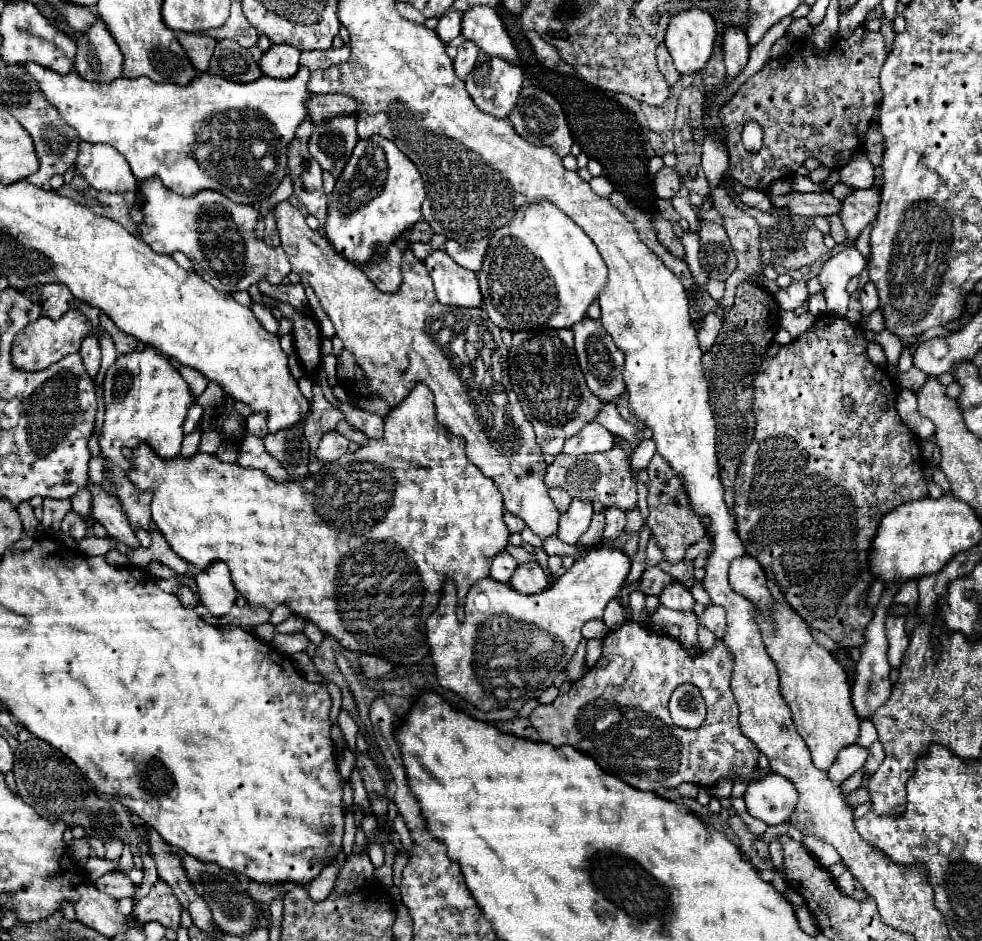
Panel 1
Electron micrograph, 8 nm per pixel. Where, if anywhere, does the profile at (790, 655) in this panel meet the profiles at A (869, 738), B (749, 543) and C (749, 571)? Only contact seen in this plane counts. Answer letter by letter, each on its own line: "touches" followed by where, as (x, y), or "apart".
A: touches (858, 731)
B: touches (800, 617)
C: touches (763, 607)

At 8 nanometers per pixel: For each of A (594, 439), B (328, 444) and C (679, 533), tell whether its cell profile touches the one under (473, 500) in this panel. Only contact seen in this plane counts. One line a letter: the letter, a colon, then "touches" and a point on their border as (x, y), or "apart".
A: apart
B: touches (336, 459)
C: apart

